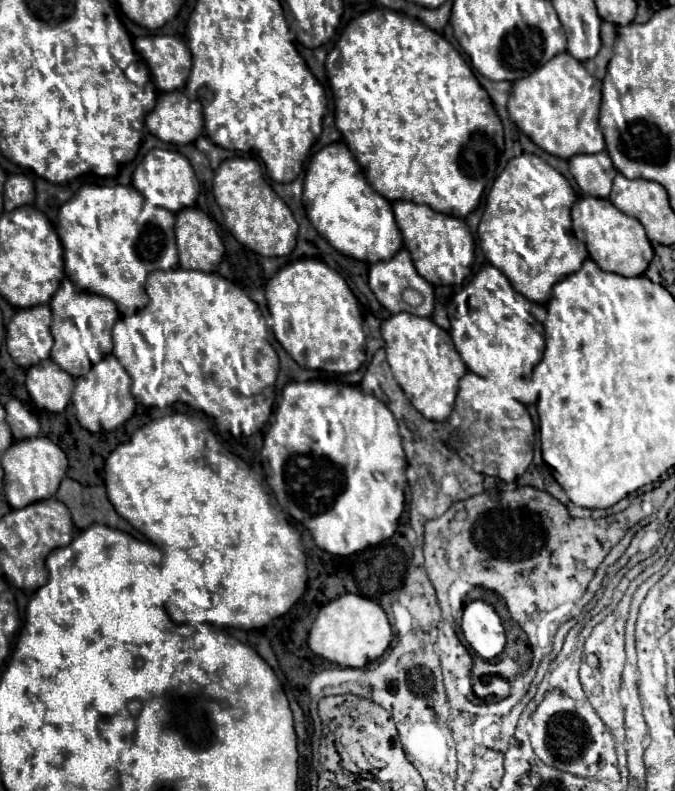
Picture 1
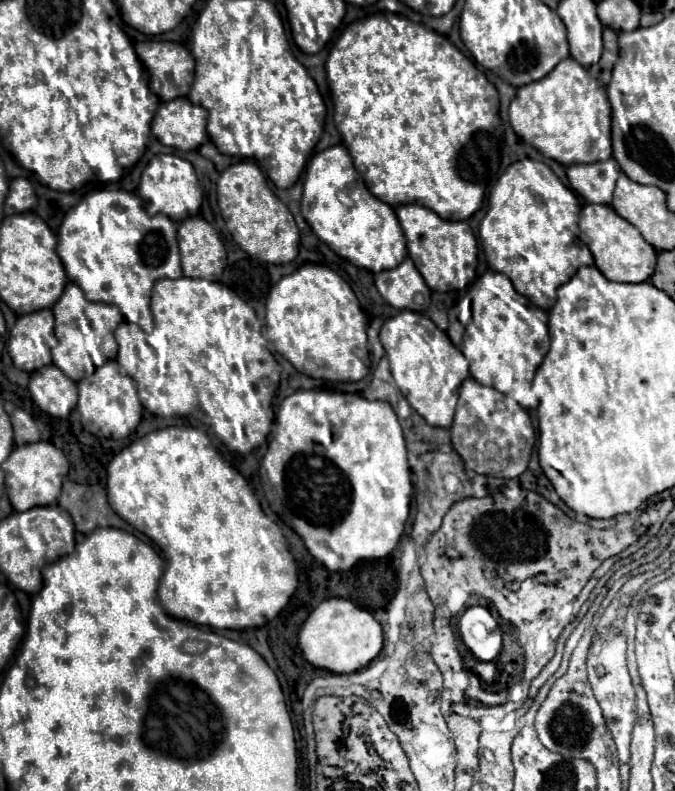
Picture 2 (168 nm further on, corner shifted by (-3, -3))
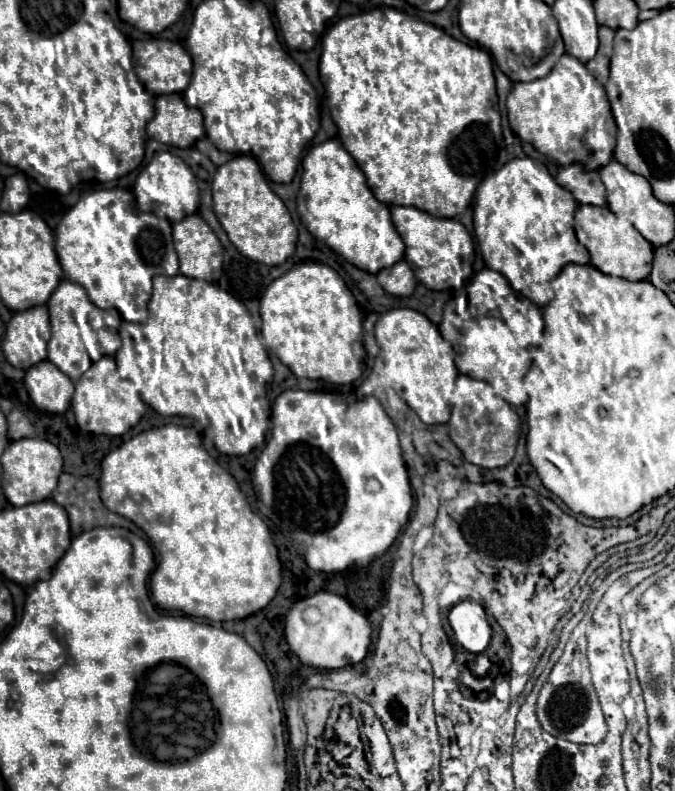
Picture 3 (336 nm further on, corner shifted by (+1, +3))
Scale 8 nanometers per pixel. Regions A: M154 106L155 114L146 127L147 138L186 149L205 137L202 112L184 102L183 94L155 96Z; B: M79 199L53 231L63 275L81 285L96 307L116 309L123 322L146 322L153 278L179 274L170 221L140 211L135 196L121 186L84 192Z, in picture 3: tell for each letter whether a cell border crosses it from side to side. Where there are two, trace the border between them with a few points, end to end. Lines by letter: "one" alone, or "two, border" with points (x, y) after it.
A: one
B: one

